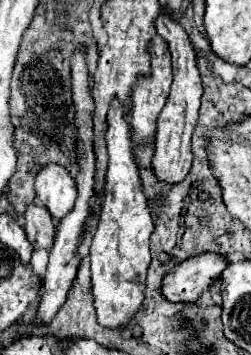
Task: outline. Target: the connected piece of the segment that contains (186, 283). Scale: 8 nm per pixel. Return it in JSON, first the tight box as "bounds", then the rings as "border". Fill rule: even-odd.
{"bounds":[162,253,228,303],"border":[[[200,253],[182,261],[174,267],[162,281],[162,293],[168,301],[188,301],[194,303],[208,291],[214,283],[220,283],[220,273],[228,265],[226,255],[220,253]]]}

